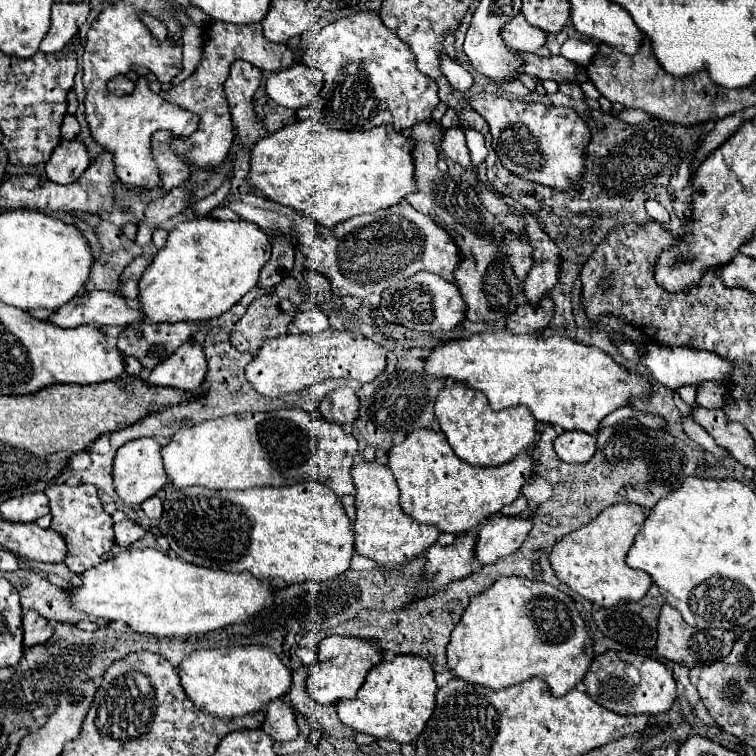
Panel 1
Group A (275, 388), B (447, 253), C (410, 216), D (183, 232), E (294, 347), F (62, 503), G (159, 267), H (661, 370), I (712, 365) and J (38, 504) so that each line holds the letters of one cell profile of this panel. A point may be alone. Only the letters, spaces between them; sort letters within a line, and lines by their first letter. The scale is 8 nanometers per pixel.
A E
B C
D G
F
H I
J

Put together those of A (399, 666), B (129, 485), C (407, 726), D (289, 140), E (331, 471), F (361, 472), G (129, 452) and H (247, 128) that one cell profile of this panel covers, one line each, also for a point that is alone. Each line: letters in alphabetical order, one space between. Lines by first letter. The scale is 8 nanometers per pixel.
A C
B G
D
E
F
H

